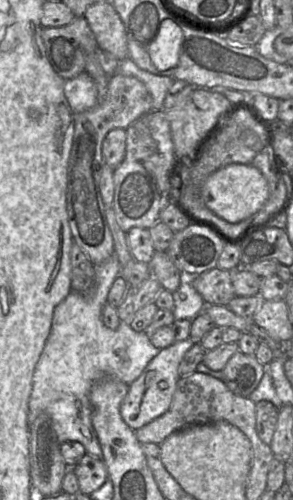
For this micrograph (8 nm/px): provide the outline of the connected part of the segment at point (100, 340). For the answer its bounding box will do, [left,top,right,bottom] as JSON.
[28,251,161,460]

